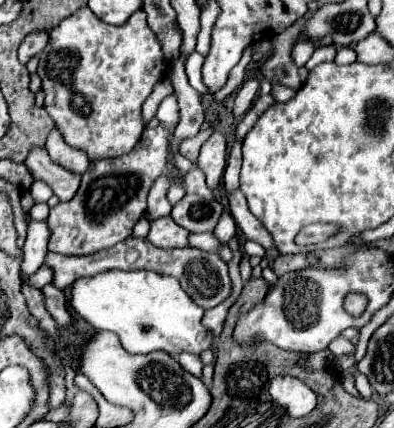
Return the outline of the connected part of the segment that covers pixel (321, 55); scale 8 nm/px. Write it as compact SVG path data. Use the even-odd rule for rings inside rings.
M328 45L328 47L318 47L314 51L314 55L310 57L310 61L306 63L306 69L312 71L316 65L324 63L324 61L334 61L334 55L336 55L336 47L334 45Z

